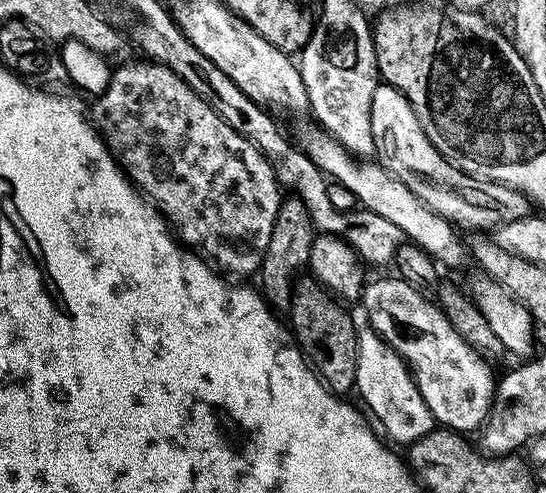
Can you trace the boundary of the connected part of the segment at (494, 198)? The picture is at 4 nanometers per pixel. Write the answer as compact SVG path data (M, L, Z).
M381 83L374 90L372 105L370 106L370 130L374 134L374 156L379 164L385 168L398 182L414 192L418 199L430 210L441 215L453 226L468 228L467 230L488 230L497 224L505 224L514 218L529 215L530 201L518 190L505 184L496 184L493 180L477 180L458 170L447 158L435 148L426 138L426 130L418 122L418 114L410 106L410 102L397 88Z

